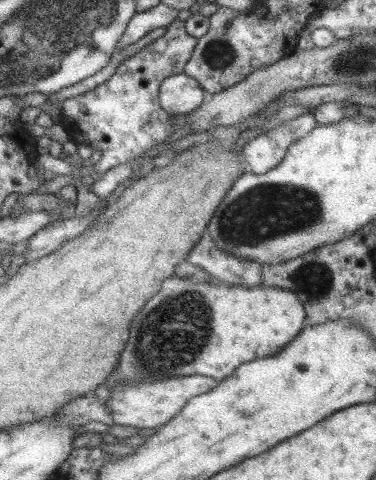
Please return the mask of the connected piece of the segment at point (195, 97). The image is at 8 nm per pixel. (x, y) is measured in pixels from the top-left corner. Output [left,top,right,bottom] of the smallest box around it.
[158,71,204,117]

